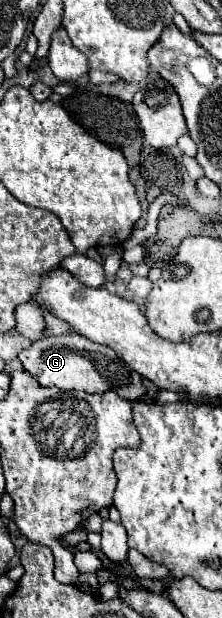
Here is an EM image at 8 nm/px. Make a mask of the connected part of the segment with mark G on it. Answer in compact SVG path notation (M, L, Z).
M78 332L46 336L34 342L20 352L20 362L24 370L36 376L42 386L56 386L60 390L84 390L90 394L116 390L124 400L136 400L146 394L140 374L128 368L128 364L120 360L112 348L96 344Z

